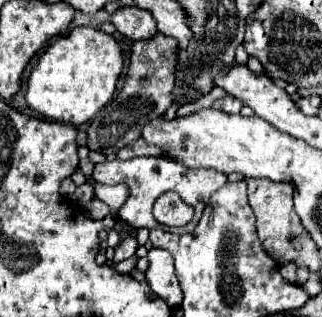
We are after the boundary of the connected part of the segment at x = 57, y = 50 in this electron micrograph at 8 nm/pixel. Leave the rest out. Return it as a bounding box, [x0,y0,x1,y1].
[26,26,122,126]

